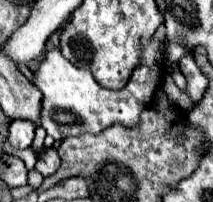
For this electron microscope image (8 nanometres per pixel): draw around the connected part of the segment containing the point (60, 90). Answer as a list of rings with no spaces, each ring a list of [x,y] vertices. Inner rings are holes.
[[[152,38],[150,44],[144,46],[142,66],[138,66],[128,84],[122,90],[106,90],[102,88],[88,70],[72,66],[60,50],[46,52],[44,60],[34,72],[34,86],[42,92],[42,114],[40,124],[42,128],[54,138],[62,140],[66,136],[80,136],[80,134],[96,134],[110,124],[124,124],[134,126],[140,120],[140,112],[150,106],[150,100],[156,94],[156,88],[160,86],[160,80],[164,76],[164,56],[162,56],[162,42]]]

